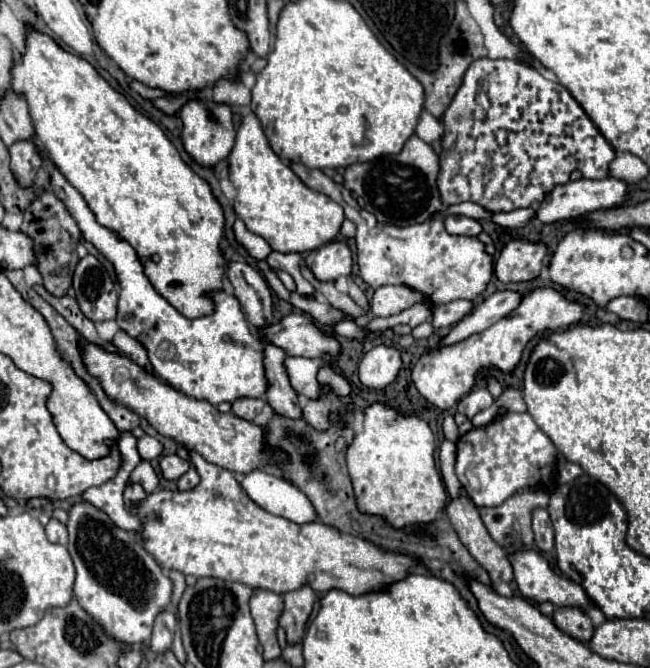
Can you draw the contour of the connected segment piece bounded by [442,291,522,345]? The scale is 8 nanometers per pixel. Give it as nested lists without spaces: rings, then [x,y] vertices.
[[[498,291],[490,295],[480,307],[476,307],[470,315],[466,315],[450,333],[442,339],[442,345],[454,345],[458,341],[468,339],[474,333],[480,333],[510,315],[522,301],[522,293],[518,291]]]

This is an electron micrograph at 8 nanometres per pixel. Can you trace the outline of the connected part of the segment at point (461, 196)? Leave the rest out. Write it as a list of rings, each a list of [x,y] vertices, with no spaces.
[[[476,59],[466,69],[462,85],[440,117],[440,123],[444,135],[440,141],[440,173],[436,183],[442,205],[474,201],[492,213],[540,205],[548,189],[570,181],[572,171],[580,171],[588,179],[608,177],[608,167],[616,155],[566,87],[514,59]]]

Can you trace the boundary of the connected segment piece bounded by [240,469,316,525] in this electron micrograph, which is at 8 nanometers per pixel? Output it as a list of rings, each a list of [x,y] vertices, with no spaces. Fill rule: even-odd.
[[[254,469],[242,475],[240,485],[254,503],[258,503],[262,509],[266,509],[272,515],[286,517],[300,525],[316,521],[316,511],[312,509],[308,497],[304,497],[300,489],[296,489],[290,481],[278,475]]]

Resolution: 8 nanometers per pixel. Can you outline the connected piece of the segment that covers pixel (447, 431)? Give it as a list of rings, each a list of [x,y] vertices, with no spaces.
[[[446,415],[443,424],[443,433],[446,439],[450,441],[457,441],[459,438],[458,425],[455,423],[453,415]]]

